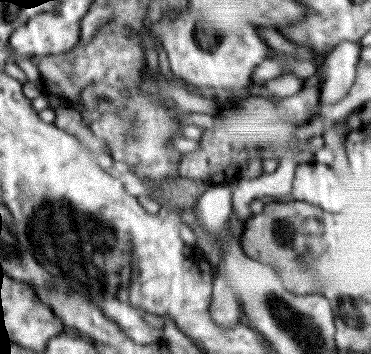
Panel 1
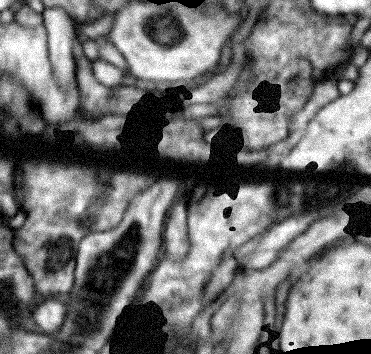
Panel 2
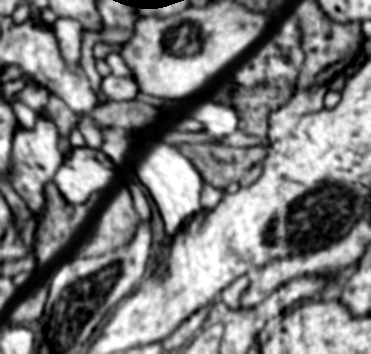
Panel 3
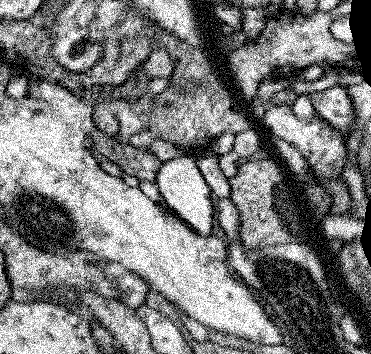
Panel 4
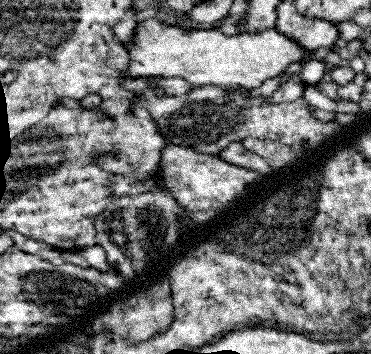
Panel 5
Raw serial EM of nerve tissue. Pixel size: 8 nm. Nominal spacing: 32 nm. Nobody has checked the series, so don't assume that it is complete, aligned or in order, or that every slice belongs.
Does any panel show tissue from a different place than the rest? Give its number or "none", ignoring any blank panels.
5

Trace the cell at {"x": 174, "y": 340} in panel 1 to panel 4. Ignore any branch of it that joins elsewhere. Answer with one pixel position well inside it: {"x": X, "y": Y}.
{"x": 201, "y": 335}

